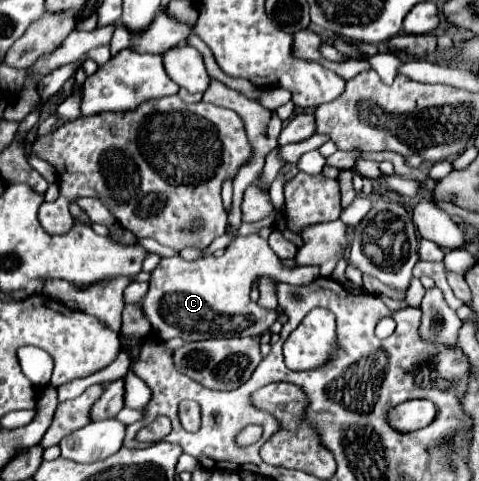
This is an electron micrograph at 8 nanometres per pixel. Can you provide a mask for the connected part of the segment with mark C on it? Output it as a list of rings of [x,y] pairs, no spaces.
[[[260,233],[238,237],[224,255],[184,261],[180,257],[164,257],[150,273],[150,287],[140,307],[150,321],[154,335],[160,339],[180,337],[184,343],[202,339],[224,339],[244,333],[244,337],[258,337],[276,321],[278,311],[266,311],[250,301],[250,289],[258,276],[271,276],[279,282],[307,285],[320,277],[318,266],[287,268]]]

